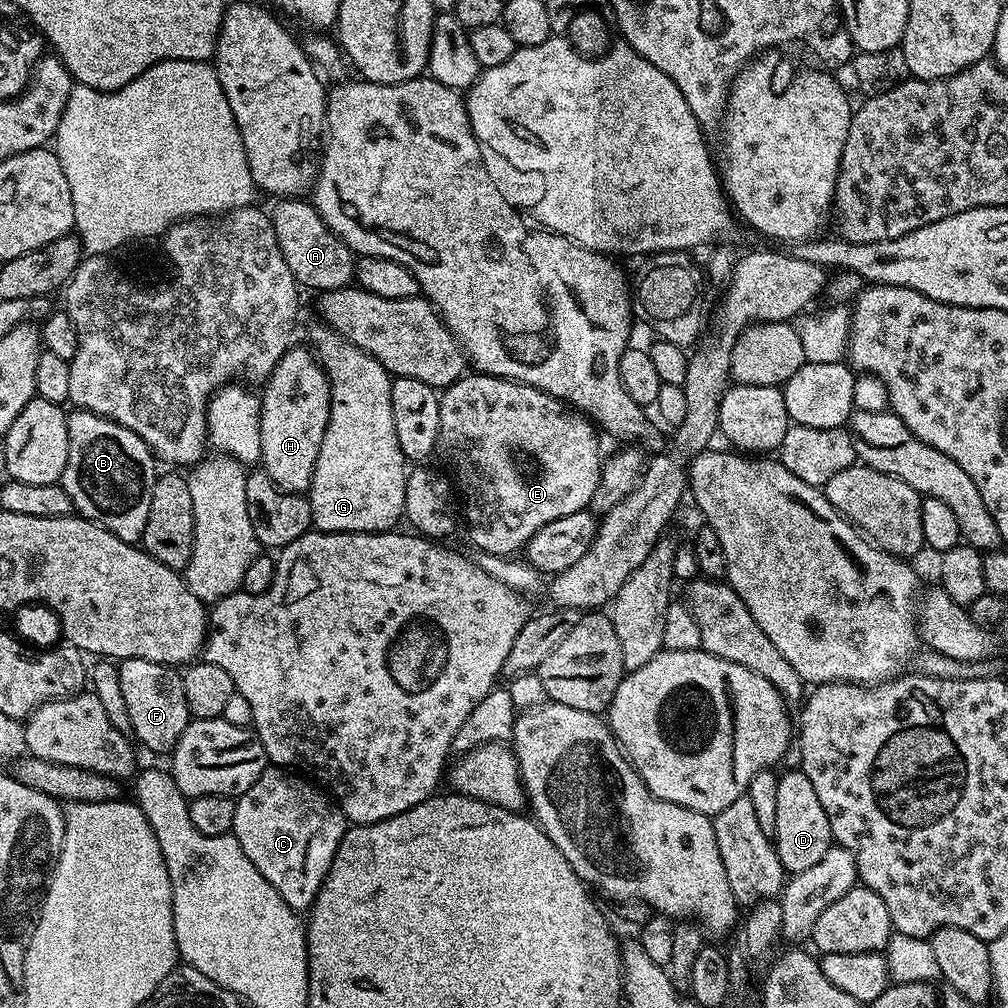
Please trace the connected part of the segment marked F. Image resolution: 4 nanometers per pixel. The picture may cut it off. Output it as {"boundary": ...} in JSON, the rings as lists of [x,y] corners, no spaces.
{"boundary":[[[146,658],[121,660],[118,667],[122,695],[126,698],[126,710],[130,714],[131,735],[137,741],[140,739],[152,752],[171,753],[190,719],[183,675],[175,667],[146,662]]]}

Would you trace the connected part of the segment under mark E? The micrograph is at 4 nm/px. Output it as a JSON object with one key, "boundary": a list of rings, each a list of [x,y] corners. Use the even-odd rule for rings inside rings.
{"boundary":[[[465,374],[456,380],[448,388],[439,393],[440,413],[438,422],[438,442],[436,447],[439,455],[444,455],[448,459],[448,464],[452,467],[451,475],[454,477],[455,487],[458,489],[459,499],[462,501],[462,520],[468,523],[468,536],[472,539],[473,549],[481,552],[489,552],[495,556],[511,557],[516,552],[523,549],[554,518],[562,518],[566,514],[583,512],[589,507],[591,499],[594,498],[594,492],[600,482],[602,467],[602,457],[600,458],[600,440],[598,429],[587,416],[575,411],[569,410],[558,398],[546,394],[529,384],[520,384],[517,380],[507,380],[501,376],[486,376],[483,374]]]}

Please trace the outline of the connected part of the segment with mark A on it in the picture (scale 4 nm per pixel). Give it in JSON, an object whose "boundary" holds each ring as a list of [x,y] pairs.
{"boundary":[[[284,198],[276,209],[271,209],[274,234],[278,240],[278,250],[290,266],[297,285],[316,288],[317,293],[347,288],[353,283],[358,271],[358,260],[346,242],[339,240],[326,226],[318,210],[307,199]]]}

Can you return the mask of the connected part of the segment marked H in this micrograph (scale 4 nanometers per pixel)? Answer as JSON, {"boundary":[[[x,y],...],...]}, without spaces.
{"boundary":[[[293,346],[274,366],[260,396],[260,459],[262,470],[284,492],[307,493],[322,434],[330,418],[332,385],[307,347]]]}

